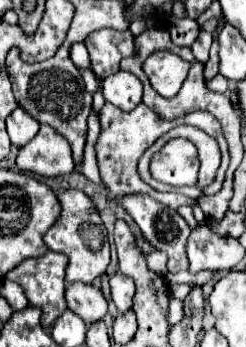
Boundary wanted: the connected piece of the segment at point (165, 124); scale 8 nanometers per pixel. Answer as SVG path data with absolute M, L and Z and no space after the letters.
M104 104L104 108L100 110L100 136L94 144L94 150L96 150L96 160L98 160L98 170L100 170L100 178L102 178L102 184L108 192L108 200L122 200L124 196L130 196L130 194L146 194L146 196L152 196L154 200L158 200L160 204L176 210L178 206L182 204L190 204L190 198L182 196L182 194L162 194L162 192L156 192L152 188L148 188L148 184L144 184L136 172L136 164L138 164L138 158L140 154L156 142L158 136L166 134L170 128L174 126L180 126L180 124L190 124L190 126L196 126L196 128L204 128L206 134L210 134L212 138L216 138L216 142L220 144L220 152L222 154L228 154L228 146L226 146L226 140L222 136L222 130L220 130L220 124L214 116L210 116L208 112L190 112L178 120L162 120L158 118L148 106L144 104L138 104L132 114L122 114L118 108L114 108L112 104Z

